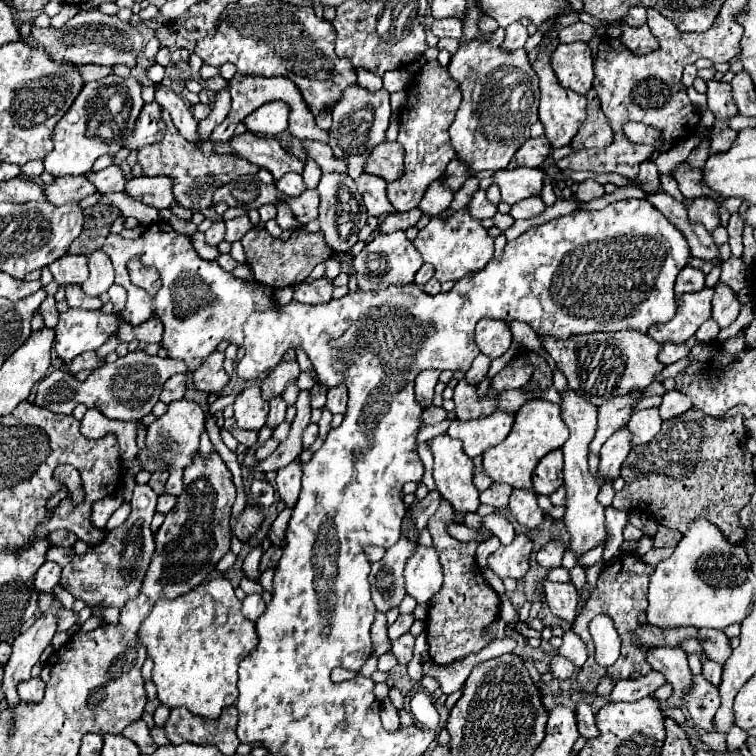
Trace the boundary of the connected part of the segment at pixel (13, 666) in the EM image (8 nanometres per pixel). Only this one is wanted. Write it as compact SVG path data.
M55 608L47 614L41 614L31 628L27 628L15 638L13 654L5 664L5 678L3 678L7 708L21 704L17 686L19 682L27 682L31 678L31 668L39 662L43 650L51 644L53 636L55 636Z

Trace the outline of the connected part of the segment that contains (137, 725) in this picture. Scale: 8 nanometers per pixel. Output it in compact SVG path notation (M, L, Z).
M141 718L135 720L135 722L131 722L131 724L123 730L123 736L129 738L129 740L133 740L143 754L151 754L151 752L157 748L157 744L155 744L153 738L151 738L149 726L147 726Z

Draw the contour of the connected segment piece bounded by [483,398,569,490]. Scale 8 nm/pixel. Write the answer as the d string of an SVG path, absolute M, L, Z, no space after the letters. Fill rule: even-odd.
M533 398L515 412L509 436L499 446L493 446L483 454L483 470L493 478L493 482L505 482L521 490L533 490L531 472L547 452L561 448L563 442L567 442L567 438L569 430L561 418L559 406L543 398Z

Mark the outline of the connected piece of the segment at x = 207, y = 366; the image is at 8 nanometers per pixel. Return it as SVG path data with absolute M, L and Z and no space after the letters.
M215 352L211 354L211 358L207 358L207 362L203 362L203 366L193 372L193 384L197 390L211 394L225 388L225 384L229 382L229 374L223 370L223 360L225 356L221 352Z

